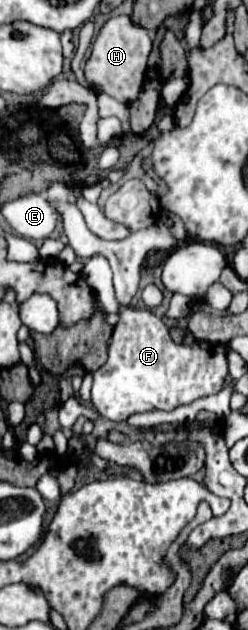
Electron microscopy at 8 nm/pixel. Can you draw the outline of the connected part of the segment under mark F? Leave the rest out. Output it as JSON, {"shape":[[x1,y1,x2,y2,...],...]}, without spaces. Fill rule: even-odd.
{"shape":[[128,304,120,306,118,316,120,320,114,326,114,334,108,346,108,360,102,368,94,372,94,384,92,384,92,404,102,418,112,422,124,422,132,414,140,414,140,412,174,410,198,398,218,394,222,388,226,388,228,350,224,344,198,342,198,340,194,344,176,344,170,338,170,328,164,324,162,318,158,318,150,310,130,308]]}

